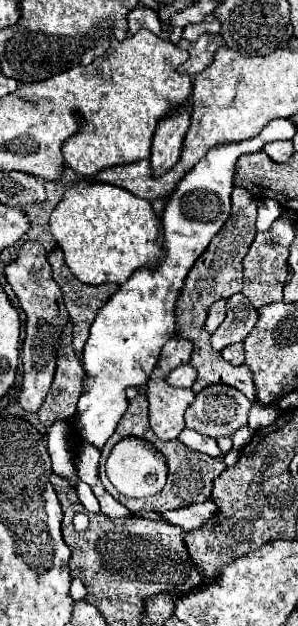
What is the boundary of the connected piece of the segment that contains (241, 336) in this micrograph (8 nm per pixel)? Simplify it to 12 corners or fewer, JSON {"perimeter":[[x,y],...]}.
{"perimeter":[[242,295],[226,301],[226,319],[210,335],[214,351],[244,341],[258,311]]}

